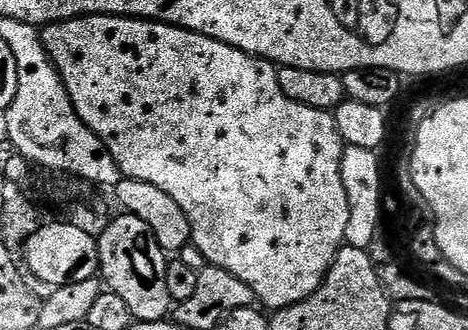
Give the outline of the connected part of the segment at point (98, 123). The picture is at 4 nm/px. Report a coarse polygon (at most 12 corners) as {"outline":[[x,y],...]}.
{"outline":[[156,20],[40,37],[121,177],[265,309],[346,244],[333,113]]}

